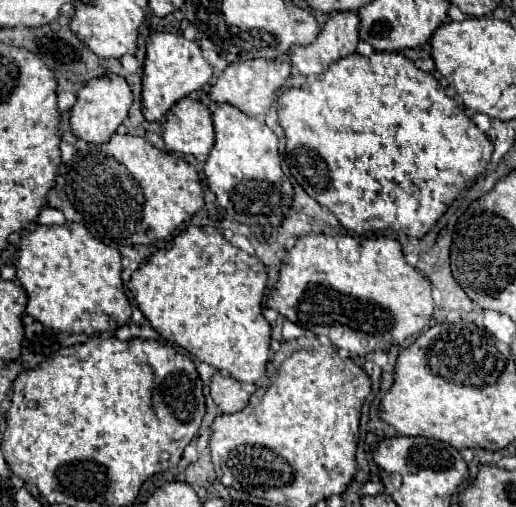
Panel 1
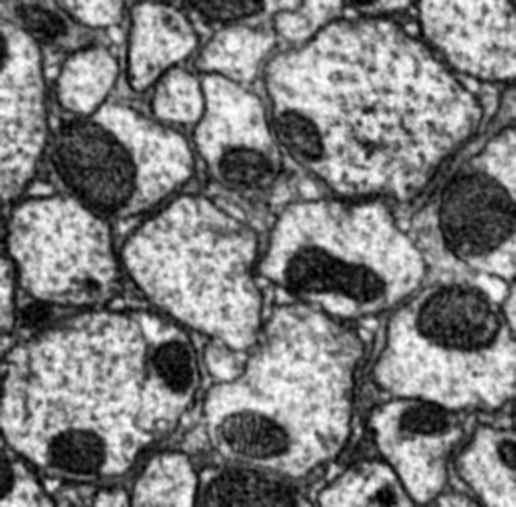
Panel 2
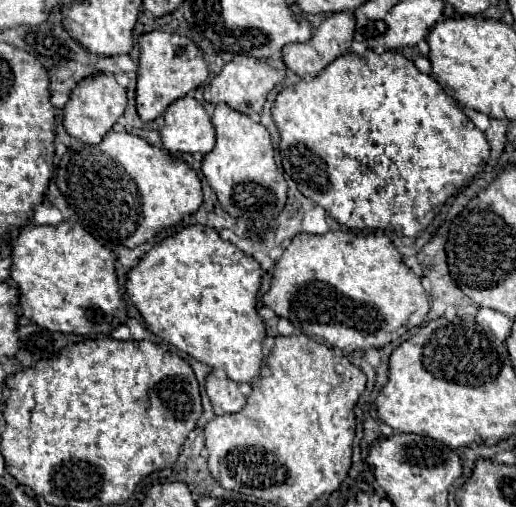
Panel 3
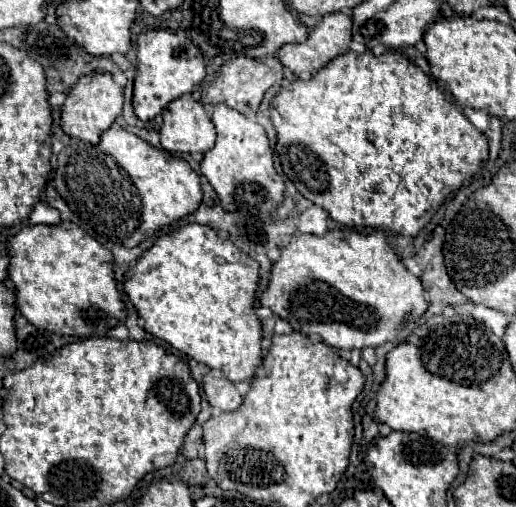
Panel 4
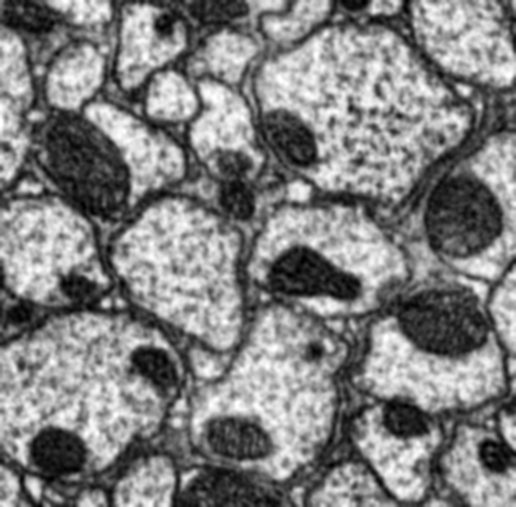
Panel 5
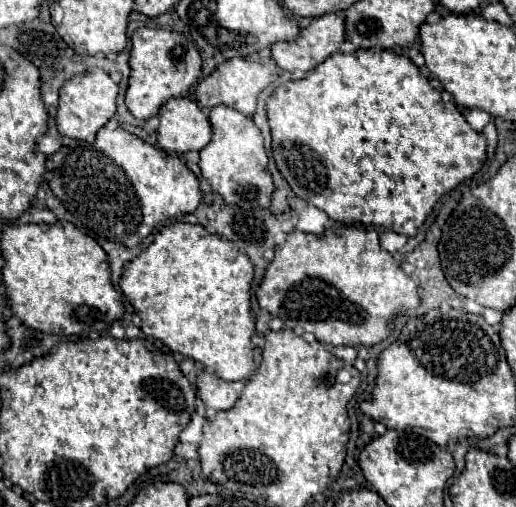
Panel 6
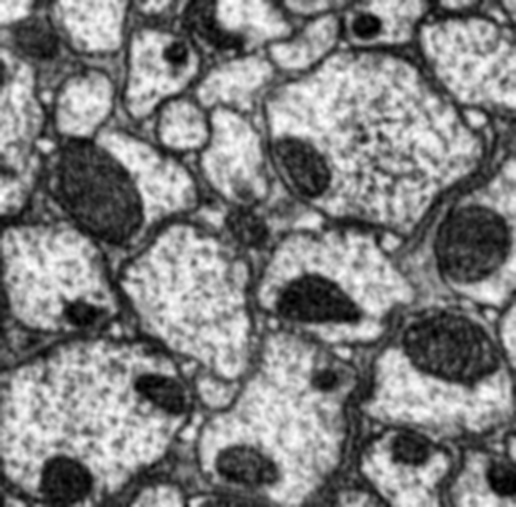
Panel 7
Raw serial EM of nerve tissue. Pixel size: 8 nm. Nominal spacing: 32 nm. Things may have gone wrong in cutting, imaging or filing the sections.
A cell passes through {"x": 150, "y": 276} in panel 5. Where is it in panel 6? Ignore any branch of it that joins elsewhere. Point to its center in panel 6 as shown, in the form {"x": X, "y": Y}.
{"x": 193, "y": 291}

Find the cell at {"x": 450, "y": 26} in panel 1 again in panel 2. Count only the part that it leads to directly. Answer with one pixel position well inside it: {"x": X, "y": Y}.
{"x": 472, "y": 23}

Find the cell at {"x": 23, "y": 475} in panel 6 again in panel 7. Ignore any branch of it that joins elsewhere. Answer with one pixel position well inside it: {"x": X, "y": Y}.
{"x": 75, "y": 425}

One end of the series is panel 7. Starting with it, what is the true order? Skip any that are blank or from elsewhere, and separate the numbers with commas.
7, 6, 5, 4, 3, 2, 1

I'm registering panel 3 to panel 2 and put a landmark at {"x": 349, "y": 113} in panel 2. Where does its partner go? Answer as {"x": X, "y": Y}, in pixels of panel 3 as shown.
{"x": 359, "y": 147}

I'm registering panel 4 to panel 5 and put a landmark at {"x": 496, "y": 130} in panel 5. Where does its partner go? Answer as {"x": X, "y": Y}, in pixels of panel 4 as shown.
{"x": 510, "y": 160}

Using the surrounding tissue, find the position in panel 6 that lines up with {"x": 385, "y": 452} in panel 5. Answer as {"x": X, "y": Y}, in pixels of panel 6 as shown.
{"x": 398, "y": 481}

